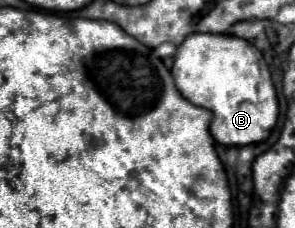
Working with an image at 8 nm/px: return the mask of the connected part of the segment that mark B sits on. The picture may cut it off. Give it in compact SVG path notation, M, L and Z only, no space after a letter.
M189 34L177 48L171 68L177 90L195 106L207 108L213 118L209 132L223 146L247 146L269 138L279 102L263 54L243 38L229 34Z

